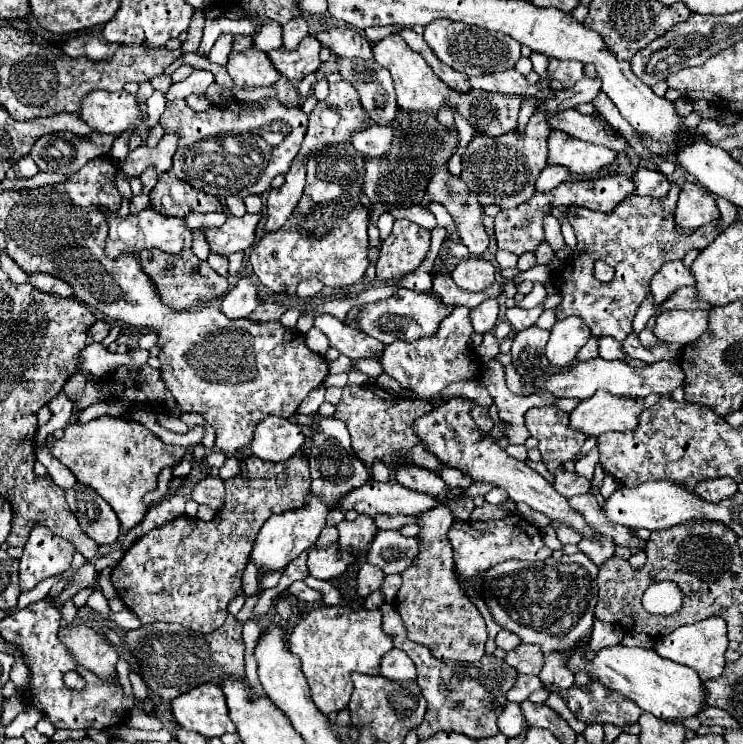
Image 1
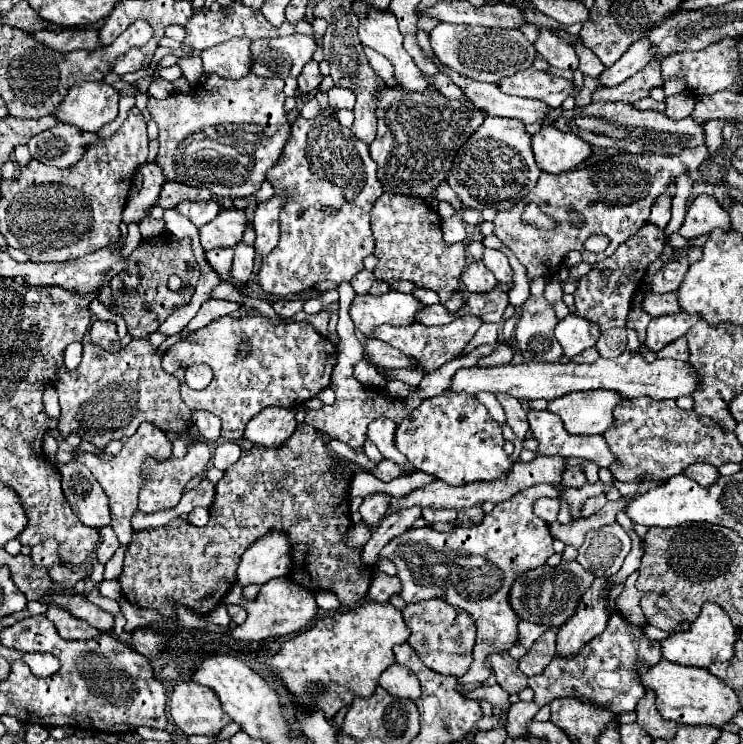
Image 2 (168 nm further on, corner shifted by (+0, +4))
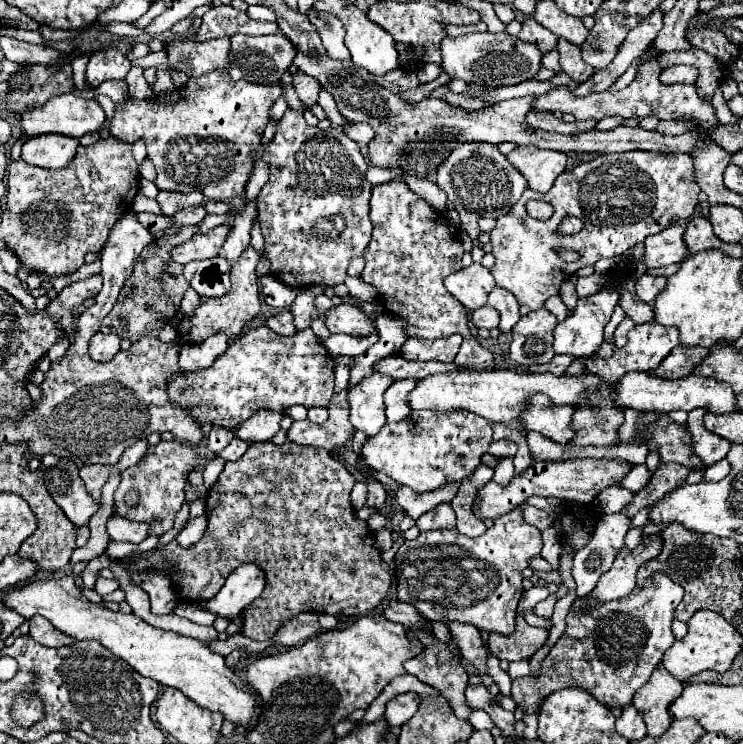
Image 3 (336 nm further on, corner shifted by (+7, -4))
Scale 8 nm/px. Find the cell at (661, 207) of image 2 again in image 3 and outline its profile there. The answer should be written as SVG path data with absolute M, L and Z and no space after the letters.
M675 223L665 231L645 239L645 257L647 267L663 267L671 263L681 263L689 257L689 249L683 241L685 227Z

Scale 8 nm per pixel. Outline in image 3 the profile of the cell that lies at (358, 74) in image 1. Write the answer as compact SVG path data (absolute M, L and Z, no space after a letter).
M311 9L307 17L317 27L317 31L321 33L321 39L323 39L323 45L325 45L329 57L333 57L337 61L349 59L349 49L343 43L345 29L343 29L341 21L335 15L329 15L329 13L323 13L317 9Z

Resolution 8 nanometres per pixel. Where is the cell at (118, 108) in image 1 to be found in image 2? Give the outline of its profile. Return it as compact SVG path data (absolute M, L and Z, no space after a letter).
M108 83L76 85L64 97L56 117L82 131L100 131L118 117L120 93Z

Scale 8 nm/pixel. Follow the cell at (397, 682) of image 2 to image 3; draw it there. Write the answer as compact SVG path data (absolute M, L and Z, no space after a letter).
M403 693L397 695L395 699L391 699L387 703L387 711L385 711L385 719L389 721L391 727L401 727L403 723L407 723L419 709L419 699L415 693Z

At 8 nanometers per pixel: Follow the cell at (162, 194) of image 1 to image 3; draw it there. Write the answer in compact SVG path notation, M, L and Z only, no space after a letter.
M159 191L157 195L157 203L161 207L161 211L171 217L177 211L191 207L191 205L201 205L203 203L203 195L199 191L193 193L177 193L177 191Z

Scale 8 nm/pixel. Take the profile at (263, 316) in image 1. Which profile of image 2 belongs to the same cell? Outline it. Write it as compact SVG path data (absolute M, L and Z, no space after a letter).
M278 299L272 303L274 311L282 317L294 317L298 311L302 311L302 301L300 299L294 299L294 301L288 301L288 299Z

